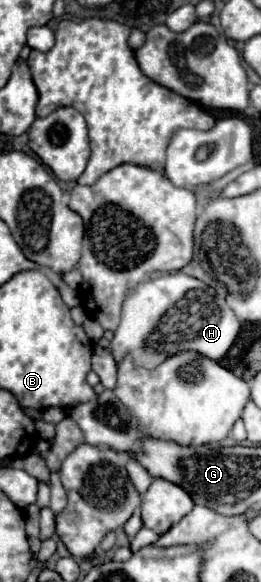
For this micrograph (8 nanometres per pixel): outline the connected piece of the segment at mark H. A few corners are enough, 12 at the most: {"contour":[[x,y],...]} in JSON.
{"contour":[[182,271],[138,283],[110,341],[148,371],[182,351],[218,361],[238,317]]}

